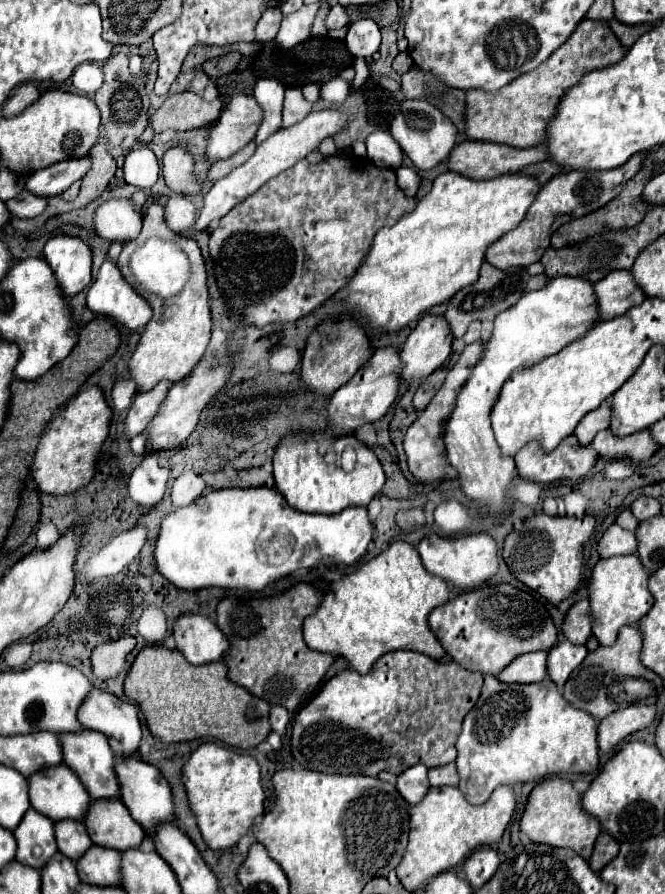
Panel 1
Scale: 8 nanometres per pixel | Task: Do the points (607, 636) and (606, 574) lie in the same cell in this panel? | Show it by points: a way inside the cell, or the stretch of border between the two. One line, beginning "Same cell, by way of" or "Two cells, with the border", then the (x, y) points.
Same cell, by way of (621, 618)

